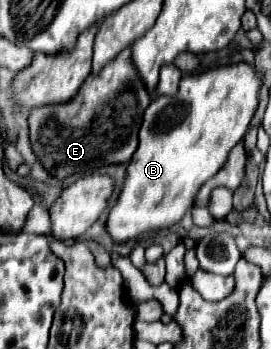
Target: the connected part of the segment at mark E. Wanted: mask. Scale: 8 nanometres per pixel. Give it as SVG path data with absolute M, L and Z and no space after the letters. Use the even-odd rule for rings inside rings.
M129 49L121 51L97 75L89 75L75 101L37 107L29 115L31 149L43 169L63 181L71 175L89 175L105 165L123 165L137 149L137 133L151 97L139 79Z

